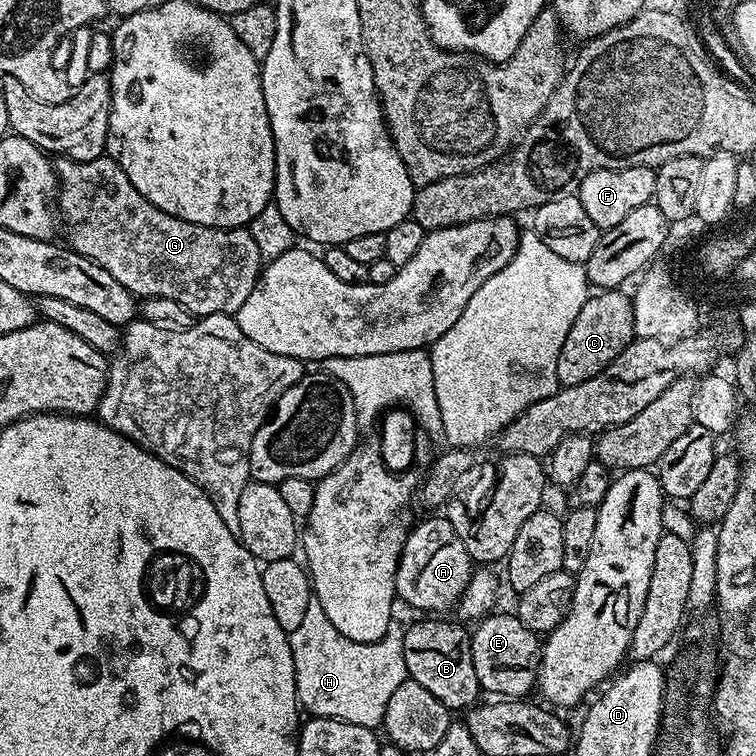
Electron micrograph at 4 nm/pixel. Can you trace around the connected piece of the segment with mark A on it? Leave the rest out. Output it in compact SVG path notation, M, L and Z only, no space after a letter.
M432 514L429 520L424 520L416 529L409 531L404 538L404 549L396 571L396 595L401 601L405 600L412 608L417 608L420 614L444 614L447 610L455 609L460 595L466 590L474 571L474 562L462 546L462 538L458 538L458 530L449 522L447 515Z

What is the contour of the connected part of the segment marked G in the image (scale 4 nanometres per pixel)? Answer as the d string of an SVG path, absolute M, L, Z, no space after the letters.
M107 154L94 158L90 162L60 158L55 161L54 167L58 181L58 212L62 217L63 227L64 224L68 227L69 241L67 240L67 243L70 248L78 255L84 255L87 259L92 260L103 270L109 271L126 290L132 292L133 296L137 298L157 296L158 298L173 299L196 318L213 316L219 312L234 314L240 309L242 302L246 302L246 298L250 298L250 290L254 290L257 279L262 272L262 259L258 252L257 243L254 242L254 238L251 237L247 227L211 228L210 226L198 226L194 222L174 218L170 214L166 214L166 210L158 210L158 206L154 206L154 202L142 198L142 194L138 194L138 190L134 190L134 182L130 182L130 178L126 178L126 170L122 170L120 163Z

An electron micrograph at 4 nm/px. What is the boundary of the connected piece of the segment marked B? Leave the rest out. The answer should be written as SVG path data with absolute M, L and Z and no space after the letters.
M420 618L417 624L407 625L404 628L404 657L406 658L406 670L408 671L409 677L414 682L418 682L419 685L424 686L426 689L430 690L434 694L434 698L438 698L438 701L444 703L449 710L456 710L456 708L461 708L461 710L467 710L477 703L481 699L482 689L480 683L478 682L478 674L474 674L474 658L472 657L472 637L470 635L469 629L465 627L463 623L455 622L456 624L451 624L450 621L444 620L448 618Z

